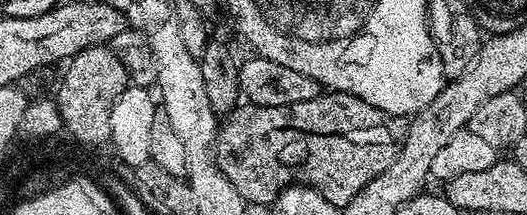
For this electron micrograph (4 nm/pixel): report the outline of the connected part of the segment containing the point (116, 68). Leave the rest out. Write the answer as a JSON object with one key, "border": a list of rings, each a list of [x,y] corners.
{"border":[[[109,45],[90,46],[83,50],[80,60],[74,60],[65,67],[62,83],[58,86],[56,103],[59,114],[69,122],[69,131],[74,142],[88,147],[91,143],[102,140],[105,144],[110,141],[112,128],[112,104],[123,94],[128,85],[124,64],[113,52]]]}

